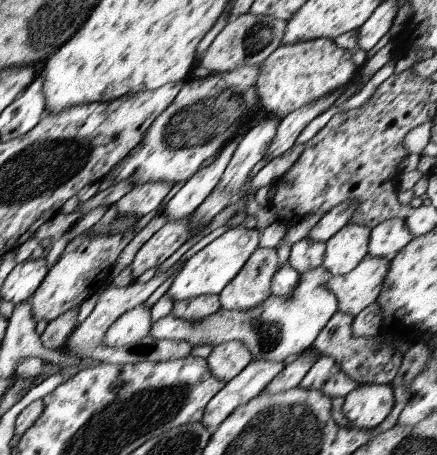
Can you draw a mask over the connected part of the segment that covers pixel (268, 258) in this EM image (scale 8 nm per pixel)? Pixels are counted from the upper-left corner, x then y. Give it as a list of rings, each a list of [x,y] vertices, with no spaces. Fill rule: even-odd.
[[[256,248],[236,277],[225,286],[218,298],[223,311],[248,312],[271,297],[272,278],[280,259],[274,248]]]

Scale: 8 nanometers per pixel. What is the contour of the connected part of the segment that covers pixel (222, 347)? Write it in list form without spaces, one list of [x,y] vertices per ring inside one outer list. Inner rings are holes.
[[[232,340],[218,342],[206,360],[212,375],[228,383],[253,361],[253,357],[243,343]]]

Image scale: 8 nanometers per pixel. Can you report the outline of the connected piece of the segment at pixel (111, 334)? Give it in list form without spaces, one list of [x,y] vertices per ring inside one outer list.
[[[140,304],[140,306],[136,306],[136,308],[122,314],[106,330],[104,346],[108,346],[108,348],[134,346],[138,341],[150,334],[152,327],[151,308]]]

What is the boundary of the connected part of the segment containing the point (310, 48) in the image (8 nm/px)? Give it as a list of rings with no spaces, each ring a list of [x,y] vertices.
[[[318,38],[296,44],[281,44],[260,65],[256,90],[260,104],[270,114],[281,119],[298,108],[310,105],[322,96],[328,96],[357,79],[359,70],[353,62],[353,52],[336,46],[332,40]]]

